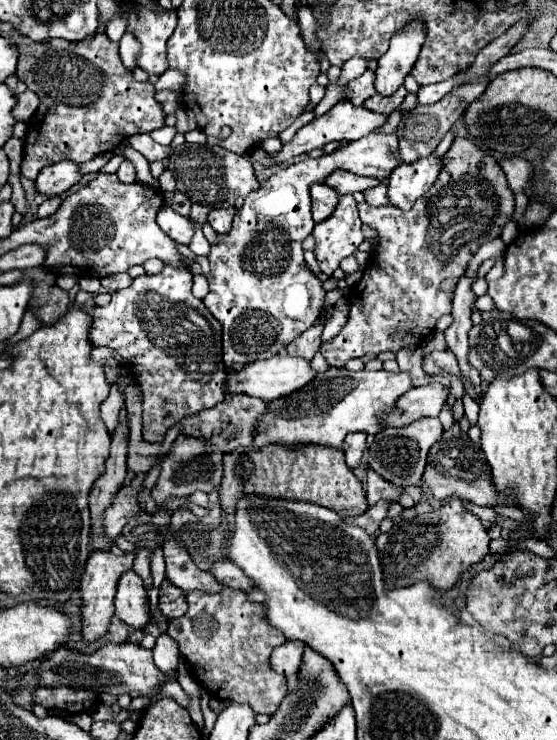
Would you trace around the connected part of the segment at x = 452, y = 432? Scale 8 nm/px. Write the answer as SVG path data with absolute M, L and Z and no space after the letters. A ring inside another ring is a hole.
M453 423L451 429L445 431L445 441L437 441L435 447L429 451L427 467L423 473L425 485L433 491L437 499L449 499L449 497L459 497L467 499L475 505L511 505L511 497L503 497L501 493L495 491L491 485L491 467L485 461L485 455L477 443L473 443L467 433L459 429L459 423Z

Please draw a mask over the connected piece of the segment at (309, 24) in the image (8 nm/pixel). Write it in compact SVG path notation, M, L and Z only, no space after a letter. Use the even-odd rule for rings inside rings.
M299 7L297 8L297 16L299 19L298 24L306 44L314 47L316 50L320 50L321 43L315 37L316 25L312 9L309 7Z

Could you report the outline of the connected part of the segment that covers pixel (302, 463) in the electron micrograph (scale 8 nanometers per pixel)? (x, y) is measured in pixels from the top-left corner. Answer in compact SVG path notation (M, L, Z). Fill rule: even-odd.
M267 445L257 453L249 453L245 457L231 453L223 457L223 481L219 487L219 503L225 515L225 521L233 525L235 505L239 503L241 493L275 497L275 499L291 499L291 501L309 501L327 509L333 509L341 517L355 517L367 511L365 491L361 481L353 475L353 471L345 465L345 455L339 449L327 447L297 447L287 449L281 445Z

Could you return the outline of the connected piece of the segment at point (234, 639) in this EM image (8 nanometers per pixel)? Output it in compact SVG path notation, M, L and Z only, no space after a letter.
M229 587L221 593L191 591L187 603L187 613L171 619L167 633L179 643L179 651L185 655L189 667L199 671L195 673L199 685L221 701L247 703L255 713L273 715L287 693L287 683L267 661L271 651L285 643L285 637L279 629L267 625L263 605L251 601L247 593Z

